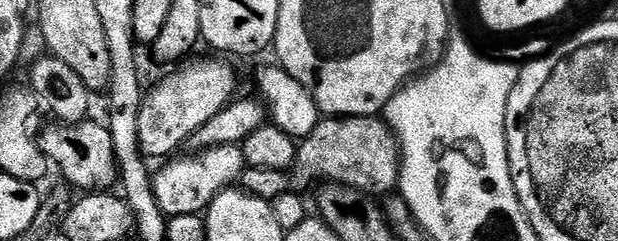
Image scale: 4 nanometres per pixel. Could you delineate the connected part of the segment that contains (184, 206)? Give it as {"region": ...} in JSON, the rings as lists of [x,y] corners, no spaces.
{"region":[[[215,145],[203,151],[192,151],[189,157],[177,156],[169,160],[160,170],[155,170],[152,179],[154,199],[165,218],[178,215],[203,214],[208,204],[225,189],[239,182],[244,164],[244,150],[240,145]]]}

